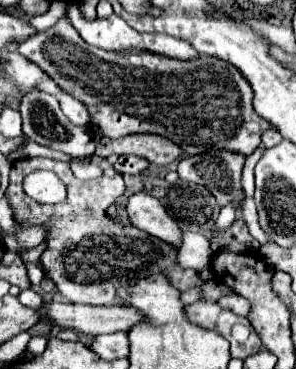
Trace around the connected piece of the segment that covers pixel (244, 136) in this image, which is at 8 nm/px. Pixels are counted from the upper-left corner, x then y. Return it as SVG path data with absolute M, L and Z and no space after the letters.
M61 16L59 22L47 28L41 34L35 34L19 44L19 52L41 66L59 86L69 90L75 98L81 98L93 114L93 132L107 138L123 138L129 134L159 134L175 144L181 144L185 154L201 154L209 148L225 148L249 156L259 144L261 134L273 128L253 110L253 90L243 74L229 62L223 62L213 56L199 56L193 60L175 60L149 50L121 50L107 52L97 46L89 46L73 28L67 16Z

